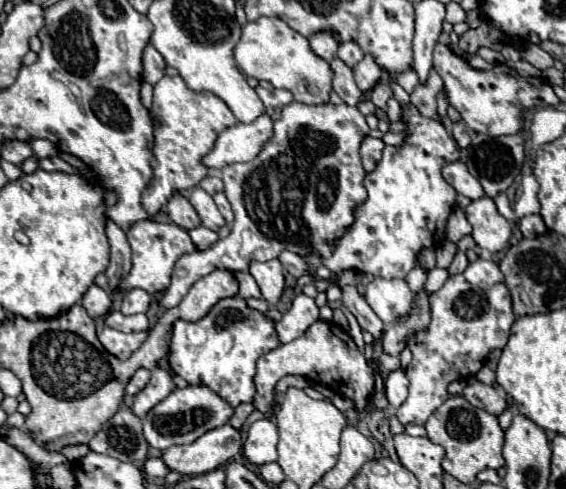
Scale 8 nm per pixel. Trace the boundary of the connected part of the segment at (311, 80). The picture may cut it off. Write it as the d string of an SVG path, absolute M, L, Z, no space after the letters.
M261 17L243 27L241 41L235 45L237 67L257 81L267 81L275 89L287 89L293 93L295 101L305 105L329 103L333 69L331 65L313 53L309 39L293 31L285 21L277 17Z

